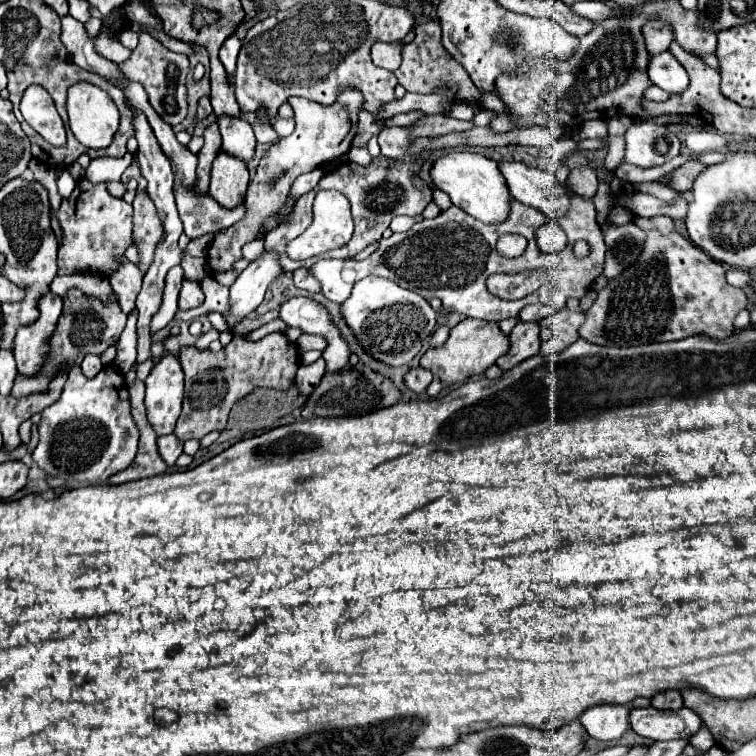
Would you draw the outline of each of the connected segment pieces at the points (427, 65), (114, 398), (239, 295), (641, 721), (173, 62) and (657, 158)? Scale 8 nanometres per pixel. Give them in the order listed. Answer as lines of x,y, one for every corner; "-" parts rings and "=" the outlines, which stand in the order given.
427,21
419,25
419,33
415,35
415,39
403,47
403,69
397,69
393,73
397,81
413,93
431,93
437,85
447,85
449,95
453,95
455,101
477,103
479,99
479,89
475,89
467,71
443,49
441,27
437,21
=
73,365
69,369
69,379
61,397
41,413
39,421
39,443
31,451
33,461
51,477
65,479
69,483
101,483
107,481
109,475
127,469
137,453
139,431
131,415
129,393
125,385
125,377
115,367
101,369
95,377
85,377
81,373
81,365
=
265,249
263,255
253,259
231,285
231,319
227,321
227,325
235,327
247,313
255,311
263,301
269,283
283,273
285,269
279,265
279,255
273,249
=
653,707
631,709
629,723
635,733
653,741
691,739
703,725
701,717
687,707
677,711
659,711
=
141,33
139,45
133,49
133,55
119,67
127,75
127,79
133,79
145,87
145,91
149,95
149,103
169,125
177,125
187,117
187,95
185,95
187,93
187,89
185,89
187,55
169,51
153,35
=
635,121
625,131
625,145
625,161
637,167
663,165
681,151
679,137
653,121

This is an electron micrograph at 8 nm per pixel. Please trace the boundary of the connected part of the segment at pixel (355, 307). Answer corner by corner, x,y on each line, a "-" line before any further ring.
365,277
361,279
351,297
343,303
341,313
347,325
353,329
361,345
379,361
387,365
405,365
409,363
423,347
425,339
429,339
437,313
429,305
427,299
415,295
415,291
403,289
397,283
383,277

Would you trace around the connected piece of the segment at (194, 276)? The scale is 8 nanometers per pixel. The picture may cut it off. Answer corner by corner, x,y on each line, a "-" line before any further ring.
183,257
181,267
185,271
185,279
189,279
189,281
199,281
201,283
211,273
211,269
207,269
207,261
197,259
197,257

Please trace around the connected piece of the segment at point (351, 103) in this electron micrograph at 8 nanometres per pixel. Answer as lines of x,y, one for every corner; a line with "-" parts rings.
341,89
333,105
315,105
315,101
307,101
301,97
289,97
287,103
293,107
295,113
295,131
289,137
279,139
277,145
271,145
271,149
263,155
257,167
257,175
247,189
247,197
245,197
245,205
249,209
247,215
233,227
221,231
215,237
213,245
209,247
209,253
215,253
215,271
227,271
237,259
241,259
241,247
247,241
253,241
257,237
263,221
269,215
281,211
281,219
283,219
291,211
293,205
285,205
285,199
297,175
307,173
319,167
321,163
337,159
349,151
351,147
349,139
353,141
357,133
357,117
359,111
363,109
363,95
359,93
359,89

